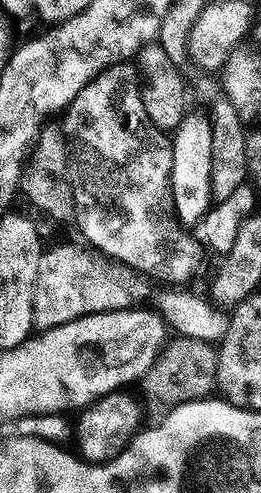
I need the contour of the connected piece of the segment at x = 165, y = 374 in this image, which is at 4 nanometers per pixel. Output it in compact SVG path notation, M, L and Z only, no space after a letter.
M168 338L153 365L142 375L142 402L150 410L152 407L153 410L159 411L158 413L166 413L177 405L208 396L208 392L216 388L215 374L218 371L216 352L216 348L205 340Z

